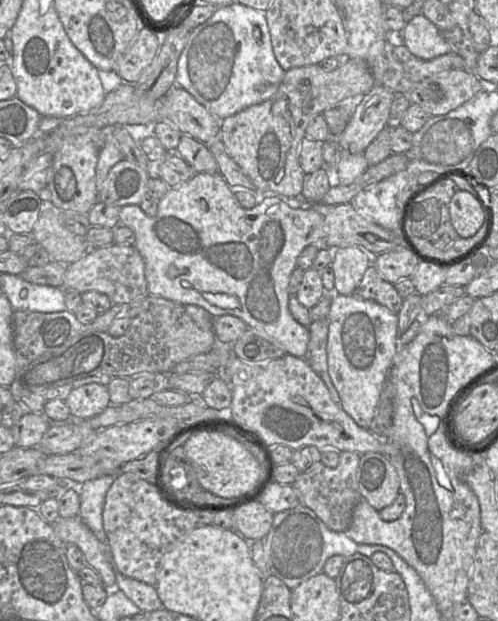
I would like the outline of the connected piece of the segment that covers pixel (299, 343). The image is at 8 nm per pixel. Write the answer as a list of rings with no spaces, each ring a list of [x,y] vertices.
[[[217,172],[196,173],[188,181],[173,186],[159,200],[158,210],[155,216],[146,215],[139,205],[125,205],[120,208],[119,225],[130,228],[135,234],[134,247],[138,250],[145,263],[145,277],[147,281],[148,294],[156,297],[162,297],[173,302],[186,306],[188,304],[202,307],[213,317],[222,315],[233,315],[242,319],[249,329],[258,332],[262,337],[269,340],[285,353],[298,358],[304,358],[306,355],[310,334],[308,327],[298,323],[291,315],[288,303],[290,294],[288,285],[293,270],[297,267],[297,259],[301,252],[311,244],[321,244],[325,238],[324,210],[318,205],[309,205],[307,203],[298,203],[299,199],[282,199],[277,196],[261,196],[258,203],[251,209],[241,207],[234,195],[234,190],[227,184],[223,176]]]

